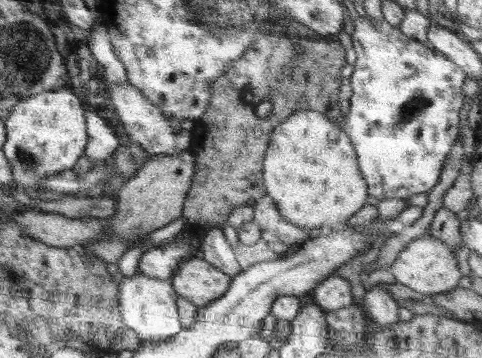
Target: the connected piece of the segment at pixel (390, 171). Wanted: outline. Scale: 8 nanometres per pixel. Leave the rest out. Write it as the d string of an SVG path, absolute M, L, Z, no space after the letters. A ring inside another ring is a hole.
M366 16L353 22L354 33L350 36L357 60L350 77L352 96L348 114L337 122L354 146L359 170L367 183L367 192L379 200L407 200L412 195L428 193L440 181L447 155L459 139L458 113L465 102L462 85L466 75L459 65L406 37L385 19L378 21Z

